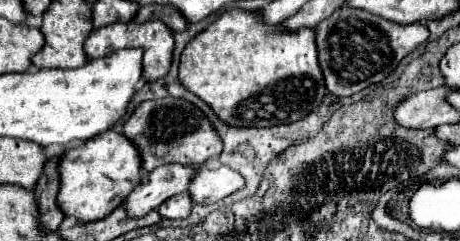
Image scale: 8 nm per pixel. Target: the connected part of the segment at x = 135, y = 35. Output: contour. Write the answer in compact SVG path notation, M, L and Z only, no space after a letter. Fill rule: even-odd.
M149 20L149 22L115 22L115 24L109 24L105 28L99 28L99 30L93 30L89 34L89 38L85 40L85 52L87 52L87 58L101 58L105 54L111 54L119 48L143 48L145 50L145 56L143 56L143 76L153 82L161 76L165 76L171 68L171 56L173 56L173 46L175 46L175 40L173 40L173 32L171 28L165 24L165 22L159 22L159 20Z

